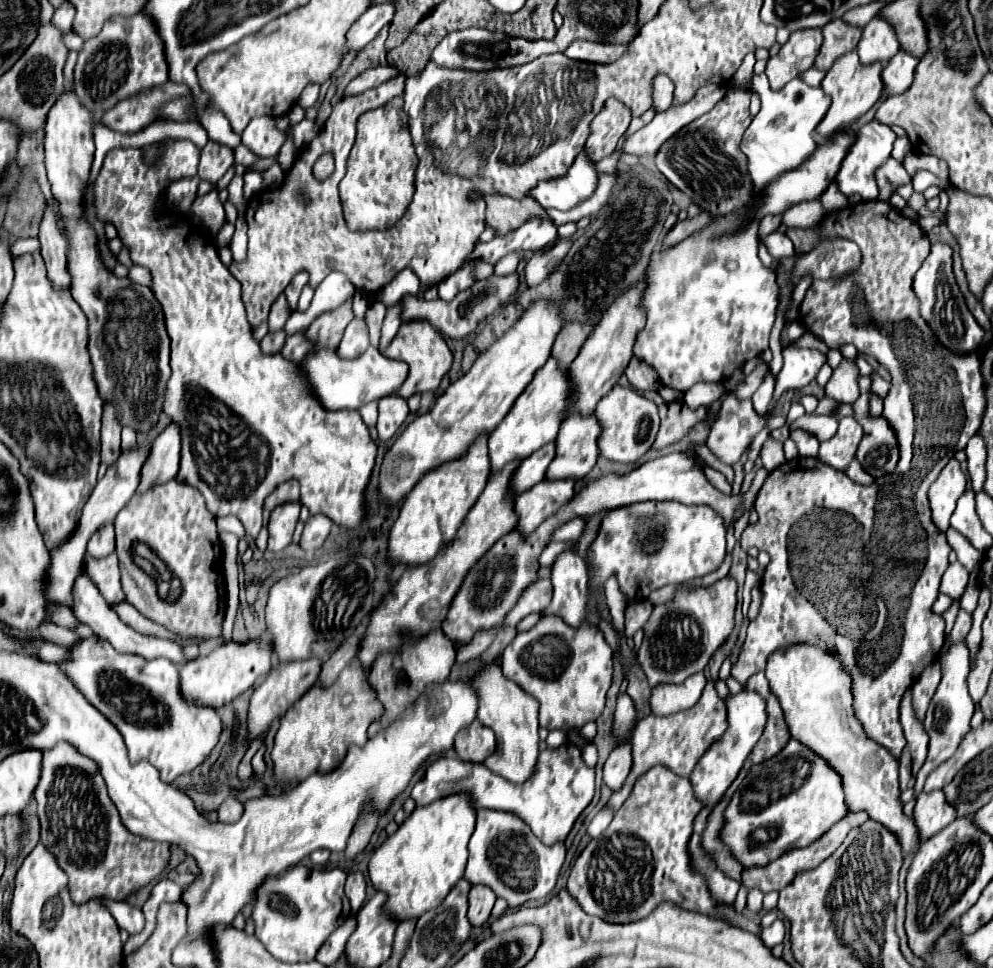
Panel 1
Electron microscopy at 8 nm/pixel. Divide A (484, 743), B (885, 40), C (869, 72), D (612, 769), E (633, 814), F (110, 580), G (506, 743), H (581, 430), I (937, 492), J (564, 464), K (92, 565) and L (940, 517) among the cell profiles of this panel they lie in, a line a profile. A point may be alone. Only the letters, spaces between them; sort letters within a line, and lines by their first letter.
A
B
C
D
E
F K
G
H J
I L

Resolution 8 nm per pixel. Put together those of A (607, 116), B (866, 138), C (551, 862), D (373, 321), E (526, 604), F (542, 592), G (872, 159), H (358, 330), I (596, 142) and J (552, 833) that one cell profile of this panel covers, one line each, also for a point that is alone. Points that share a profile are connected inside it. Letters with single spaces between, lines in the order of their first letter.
A I
B G
C
D
E F
H
J

